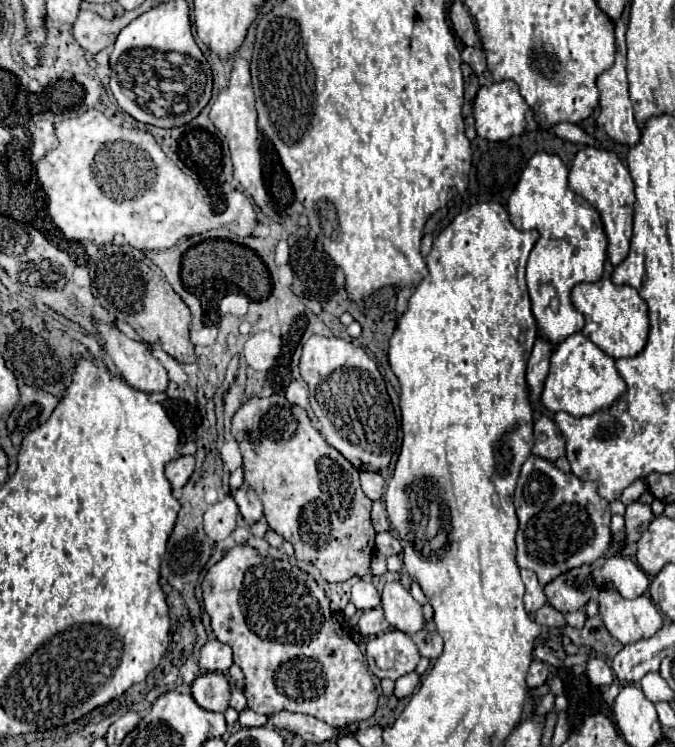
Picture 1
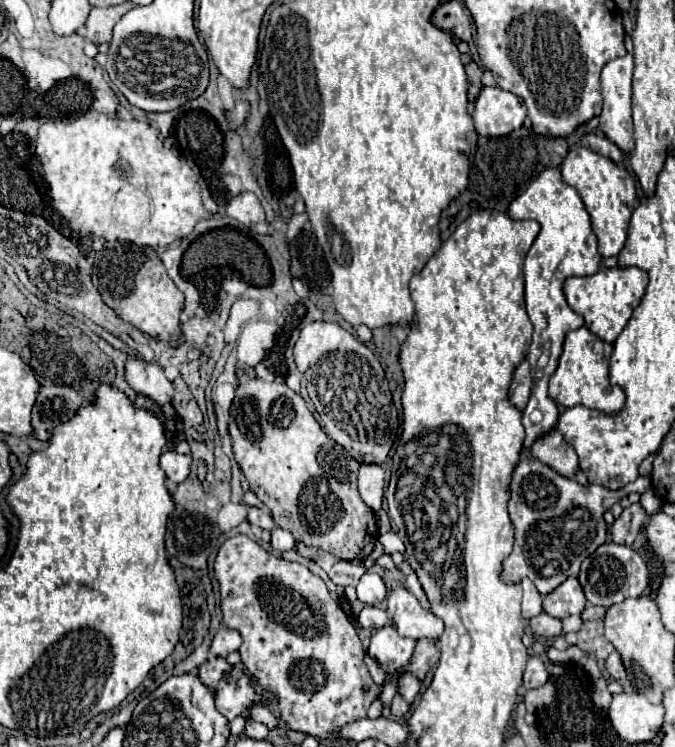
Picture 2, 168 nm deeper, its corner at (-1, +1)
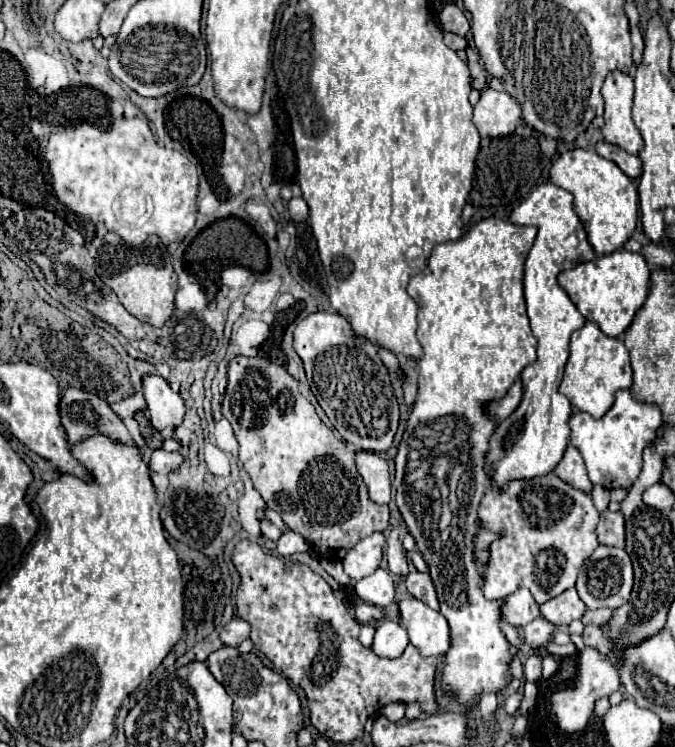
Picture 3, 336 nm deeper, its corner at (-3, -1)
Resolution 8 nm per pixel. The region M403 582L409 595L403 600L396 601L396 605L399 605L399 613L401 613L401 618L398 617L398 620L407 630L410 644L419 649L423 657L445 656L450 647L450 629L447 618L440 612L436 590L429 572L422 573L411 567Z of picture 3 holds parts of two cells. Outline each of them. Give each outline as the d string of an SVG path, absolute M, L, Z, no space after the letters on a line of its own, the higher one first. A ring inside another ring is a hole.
M411 567L410 572L405 576L403 582L410 596L419 599L419 601L431 607L431 609L440 611L436 590L431 582L429 572L422 573L417 571L416 568Z
M410 595L396 601L396 605L401 613L398 620L407 630L410 644L419 649L423 657L445 656L450 647L447 618Z

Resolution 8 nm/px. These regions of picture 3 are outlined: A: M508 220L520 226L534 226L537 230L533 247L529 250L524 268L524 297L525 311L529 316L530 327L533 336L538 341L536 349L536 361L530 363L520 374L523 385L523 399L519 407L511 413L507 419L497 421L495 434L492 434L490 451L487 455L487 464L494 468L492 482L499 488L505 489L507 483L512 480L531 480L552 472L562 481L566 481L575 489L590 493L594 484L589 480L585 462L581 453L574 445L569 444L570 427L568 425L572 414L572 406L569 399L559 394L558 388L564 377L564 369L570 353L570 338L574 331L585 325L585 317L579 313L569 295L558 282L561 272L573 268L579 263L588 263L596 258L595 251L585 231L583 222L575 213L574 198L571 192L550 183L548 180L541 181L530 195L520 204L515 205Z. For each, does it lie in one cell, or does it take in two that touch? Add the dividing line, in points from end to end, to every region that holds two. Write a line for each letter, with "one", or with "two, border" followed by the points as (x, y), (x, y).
A: two, border (568, 443), (560, 458), (552, 472)

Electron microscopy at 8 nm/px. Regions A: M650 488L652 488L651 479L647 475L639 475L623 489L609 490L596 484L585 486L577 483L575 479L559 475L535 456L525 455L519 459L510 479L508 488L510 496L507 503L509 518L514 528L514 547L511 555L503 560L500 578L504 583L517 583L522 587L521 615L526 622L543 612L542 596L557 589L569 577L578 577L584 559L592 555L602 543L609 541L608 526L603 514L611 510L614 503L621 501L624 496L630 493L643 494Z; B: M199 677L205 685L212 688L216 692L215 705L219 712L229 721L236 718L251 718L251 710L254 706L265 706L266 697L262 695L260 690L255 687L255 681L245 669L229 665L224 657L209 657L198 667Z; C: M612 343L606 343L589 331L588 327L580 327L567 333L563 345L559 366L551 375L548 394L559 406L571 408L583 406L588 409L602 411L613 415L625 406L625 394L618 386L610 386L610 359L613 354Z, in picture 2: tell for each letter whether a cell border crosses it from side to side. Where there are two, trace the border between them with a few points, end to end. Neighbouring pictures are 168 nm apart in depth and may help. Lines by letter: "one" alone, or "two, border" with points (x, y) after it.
A: two, border (520, 583), (526, 577), (541, 596)
B: one
C: one

